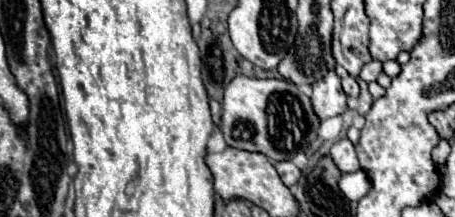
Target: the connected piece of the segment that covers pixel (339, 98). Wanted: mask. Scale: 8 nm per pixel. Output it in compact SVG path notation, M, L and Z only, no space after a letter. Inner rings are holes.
M335 70L327 72L327 76L323 76L323 80L317 80L311 88L313 88L311 104L319 120L339 116L347 110L345 106L347 96L341 90L341 78L335 74Z

